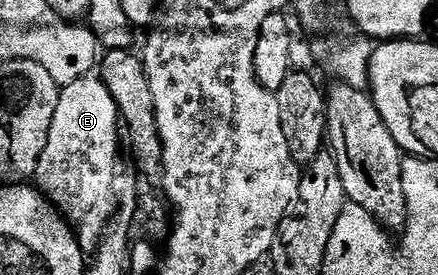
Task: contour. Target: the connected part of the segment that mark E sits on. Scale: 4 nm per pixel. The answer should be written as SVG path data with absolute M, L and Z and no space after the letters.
M89 75L61 88L58 111L54 111L54 123L50 123L50 135L46 147L42 147L42 159L38 159L34 185L49 201L58 203L60 216L71 225L81 249L88 255L99 250L104 230L112 224L118 212L117 206L112 206L112 200L116 197L116 172L120 169L120 141L122 145L120 112L114 103L114 95L106 91L99 76Z

